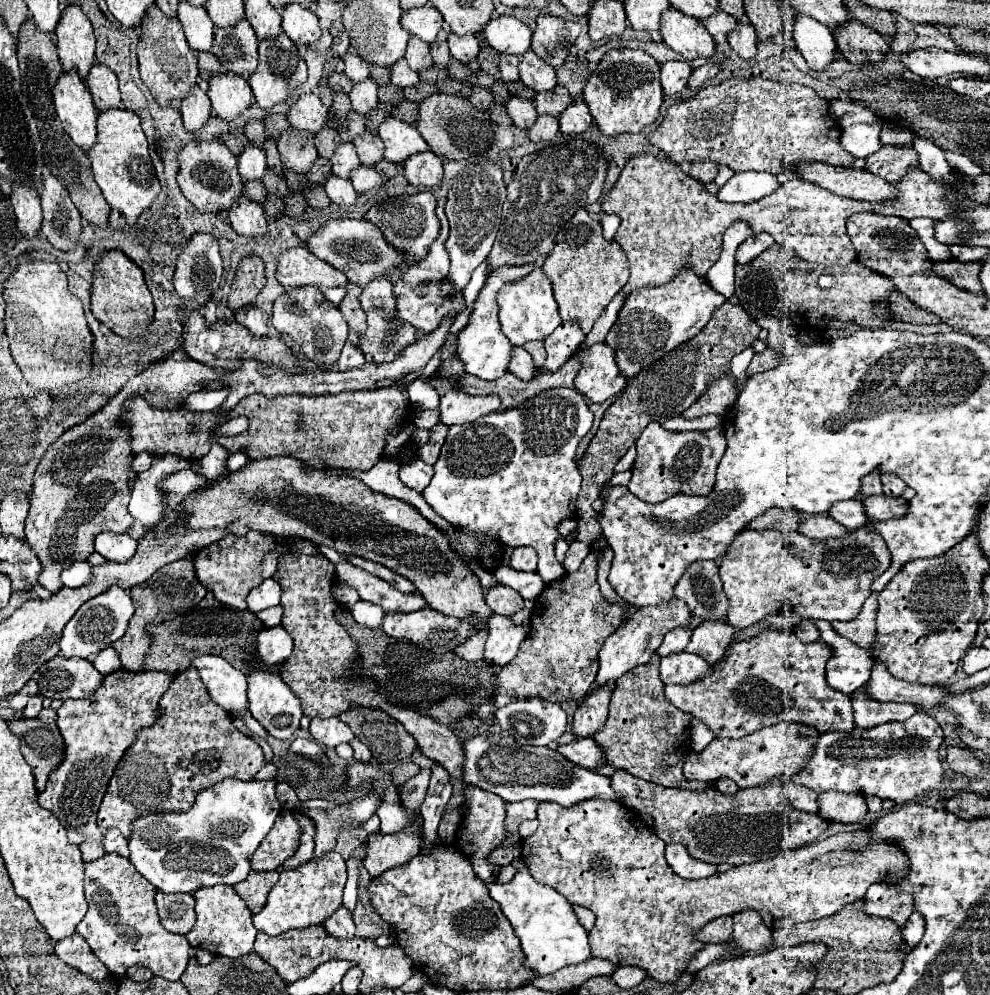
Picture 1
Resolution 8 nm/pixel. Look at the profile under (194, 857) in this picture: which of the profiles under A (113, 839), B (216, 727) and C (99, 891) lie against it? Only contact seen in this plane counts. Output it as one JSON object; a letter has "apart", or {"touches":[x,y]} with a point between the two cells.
{"A":{"touches":[128,848]},"B":{"touches":[190,806]},"C":{"touches":[141,875]}}

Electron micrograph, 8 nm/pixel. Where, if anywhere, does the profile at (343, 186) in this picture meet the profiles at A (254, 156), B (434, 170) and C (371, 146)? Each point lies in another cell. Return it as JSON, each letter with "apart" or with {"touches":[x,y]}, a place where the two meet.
{"A":"apart","B":"apart","C":"apart"}

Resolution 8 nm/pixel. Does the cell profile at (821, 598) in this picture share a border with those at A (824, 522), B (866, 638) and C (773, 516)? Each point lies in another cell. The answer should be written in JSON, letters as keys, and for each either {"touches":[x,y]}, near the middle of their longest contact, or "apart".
{"A":{"touches":[811,537]},"B":{"touches":[856,616]},"C":{"touches":[770,528]}}

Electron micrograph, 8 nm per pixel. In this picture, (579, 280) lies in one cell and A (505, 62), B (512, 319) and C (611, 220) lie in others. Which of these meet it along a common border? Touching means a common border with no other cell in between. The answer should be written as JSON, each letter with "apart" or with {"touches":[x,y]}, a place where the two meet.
{"A":"apart","B":{"touches":[552,290]},"C":{"touches":[602,233]}}

